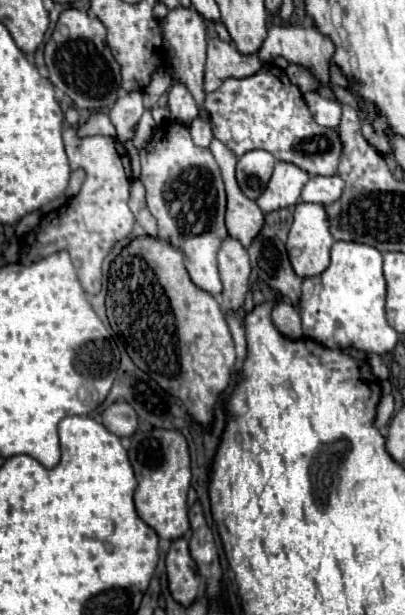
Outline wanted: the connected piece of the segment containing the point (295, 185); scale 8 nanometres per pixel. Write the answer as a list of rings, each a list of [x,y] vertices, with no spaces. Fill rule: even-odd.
[[[276,162],[274,174],[256,204],[264,214],[296,206],[300,202],[300,190],[308,182],[308,178],[310,176],[304,174],[304,170],[300,170],[298,166],[292,166],[288,162]]]

